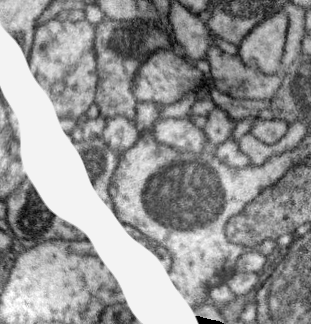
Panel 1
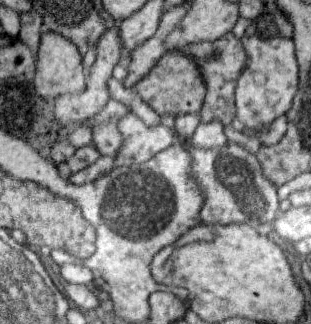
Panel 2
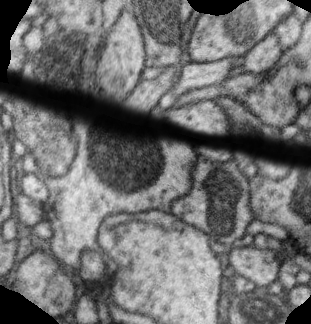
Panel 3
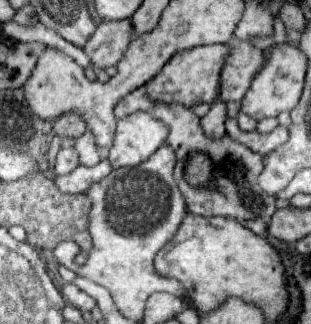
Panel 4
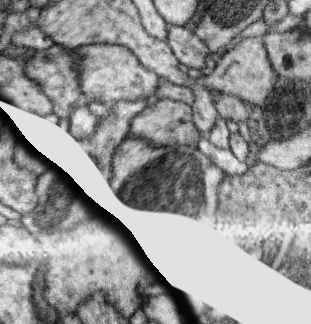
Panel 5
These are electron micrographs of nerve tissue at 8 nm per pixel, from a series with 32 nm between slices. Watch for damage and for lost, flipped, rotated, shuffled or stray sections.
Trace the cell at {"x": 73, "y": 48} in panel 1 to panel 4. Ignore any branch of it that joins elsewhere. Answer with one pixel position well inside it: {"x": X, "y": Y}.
{"x": 277, "y": 88}

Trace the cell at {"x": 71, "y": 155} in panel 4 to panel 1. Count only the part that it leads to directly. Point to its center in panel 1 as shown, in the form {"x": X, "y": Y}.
{"x": 271, "y": 133}

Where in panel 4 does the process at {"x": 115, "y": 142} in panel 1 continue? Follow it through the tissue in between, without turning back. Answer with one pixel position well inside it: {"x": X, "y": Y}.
{"x": 214, "y": 122}

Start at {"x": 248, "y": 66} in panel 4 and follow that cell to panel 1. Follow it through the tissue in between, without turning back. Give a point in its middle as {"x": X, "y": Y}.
{"x": 121, "y": 47}

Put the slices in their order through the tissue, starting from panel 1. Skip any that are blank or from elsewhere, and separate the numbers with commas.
1, 3, 2, 5, 4

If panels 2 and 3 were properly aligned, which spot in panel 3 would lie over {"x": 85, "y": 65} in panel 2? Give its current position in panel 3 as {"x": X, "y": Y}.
{"x": 141, "y": 77}

